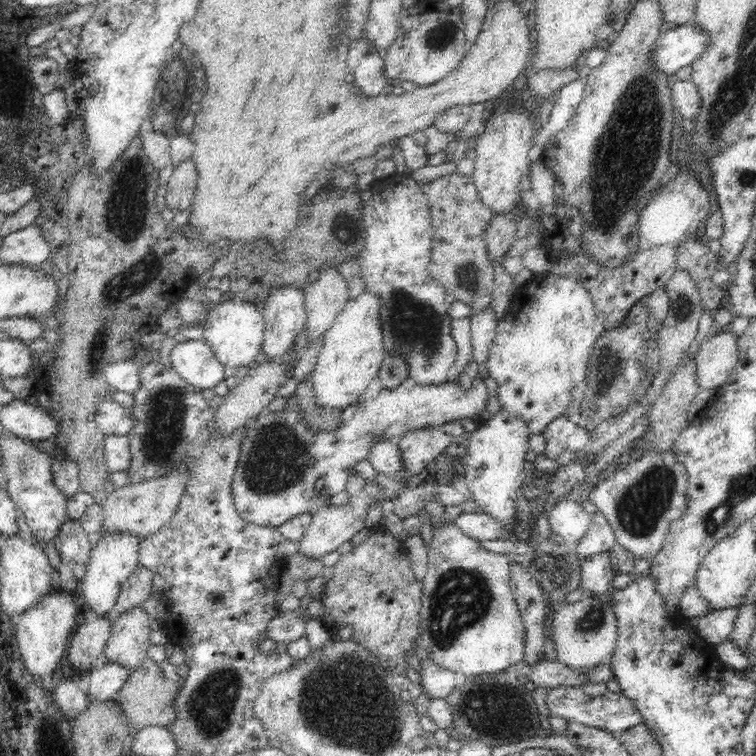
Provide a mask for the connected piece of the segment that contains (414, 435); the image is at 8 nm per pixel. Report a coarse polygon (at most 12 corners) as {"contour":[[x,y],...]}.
{"contour":[[418,428],[397,439],[407,476],[416,476],[452,442],[444,431]]}

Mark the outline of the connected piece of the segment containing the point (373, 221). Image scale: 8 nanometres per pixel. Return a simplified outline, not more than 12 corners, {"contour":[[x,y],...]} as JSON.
{"contour":[[374,180],[357,254],[385,354],[422,386],[456,358],[422,186]]}

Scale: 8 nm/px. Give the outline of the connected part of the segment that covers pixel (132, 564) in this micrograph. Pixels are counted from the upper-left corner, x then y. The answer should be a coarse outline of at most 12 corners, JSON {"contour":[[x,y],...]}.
{"contour":[[101,537],[88,558],[86,606],[105,616],[139,565],[142,539]]}

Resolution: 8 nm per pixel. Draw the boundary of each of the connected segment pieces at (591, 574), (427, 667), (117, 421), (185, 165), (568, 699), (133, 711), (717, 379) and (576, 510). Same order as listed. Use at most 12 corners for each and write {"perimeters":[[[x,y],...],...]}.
{"perimeters":[[[609,554],[580,562],[586,595],[606,597],[613,592],[617,571]],[[421,661],[419,685],[432,699],[445,699],[461,679]],[[102,399],[94,416],[106,435],[126,435],[132,428],[130,408]],[[175,165],[166,184],[166,208],[180,212],[194,199],[196,165]],[[605,683],[548,690],[552,716],[613,735],[643,722]],[[146,658],[114,694],[131,729],[168,726],[180,685]],[[729,329],[701,342],[695,363],[701,388],[720,388],[737,363]],[[564,499],[549,513],[549,527],[565,542],[579,543],[592,516]]]}

